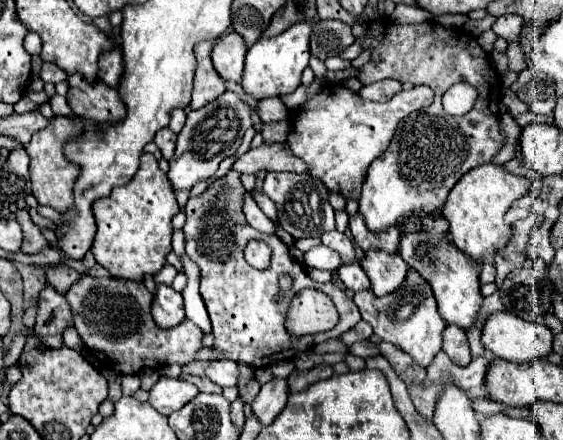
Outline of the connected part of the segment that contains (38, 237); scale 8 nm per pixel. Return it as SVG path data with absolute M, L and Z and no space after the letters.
M19 210L19 212L17 212L17 222L19 222L21 228L23 228L23 246L21 246L21 252L25 252L25 254L39 254L39 252L43 252L45 248L49 248L47 238L45 238L45 236L41 234L41 230L31 222L27 210Z

